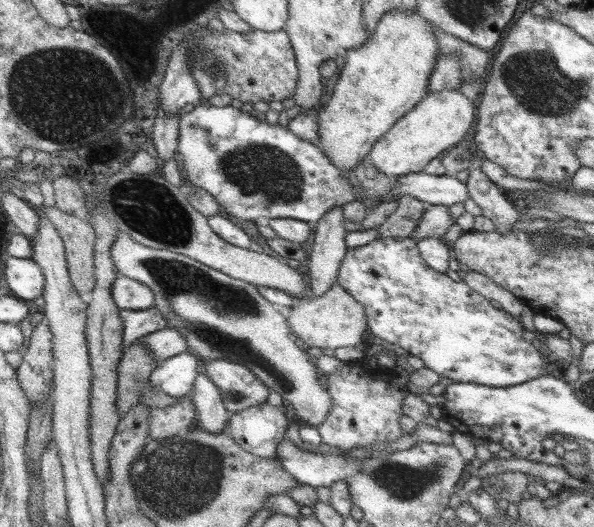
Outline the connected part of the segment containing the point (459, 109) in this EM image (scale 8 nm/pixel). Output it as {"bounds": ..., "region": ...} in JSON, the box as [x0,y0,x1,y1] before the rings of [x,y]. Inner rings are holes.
{"bounds":[368,88,475,178],"region":[[[459,88],[428,93],[415,107],[395,122],[369,150],[368,159],[377,172],[387,177],[401,178],[423,168],[449,148],[463,142],[463,137],[475,119],[473,99],[463,95]]]}

